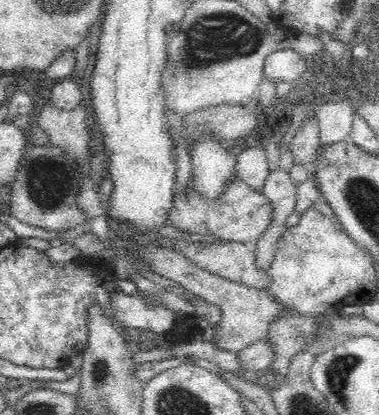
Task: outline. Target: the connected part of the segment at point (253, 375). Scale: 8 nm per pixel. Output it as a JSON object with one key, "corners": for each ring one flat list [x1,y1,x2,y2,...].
{"corners":[[267,340,253,342,249,347,245,347,239,353,241,371,237,371,237,376,245,381,257,383,258,373,267,369,275,359,275,348]]}

